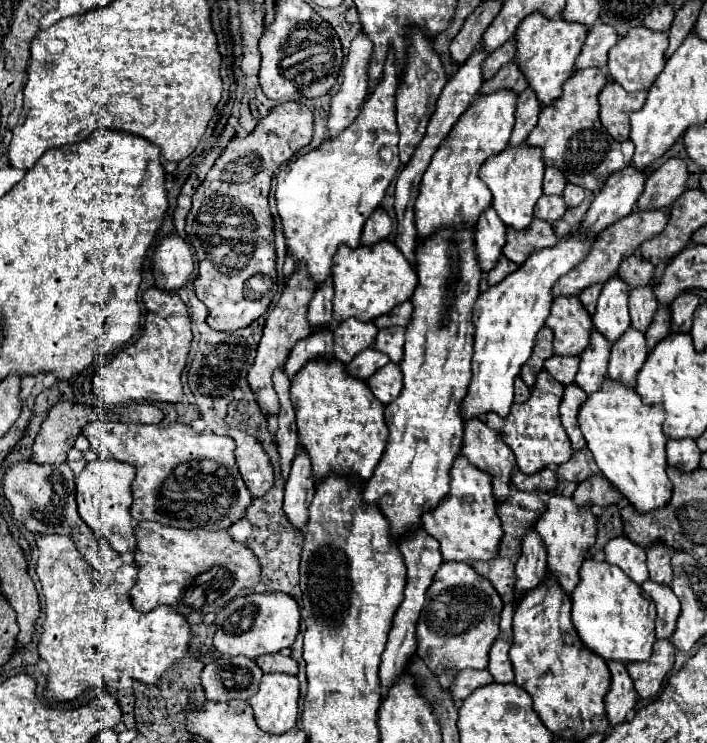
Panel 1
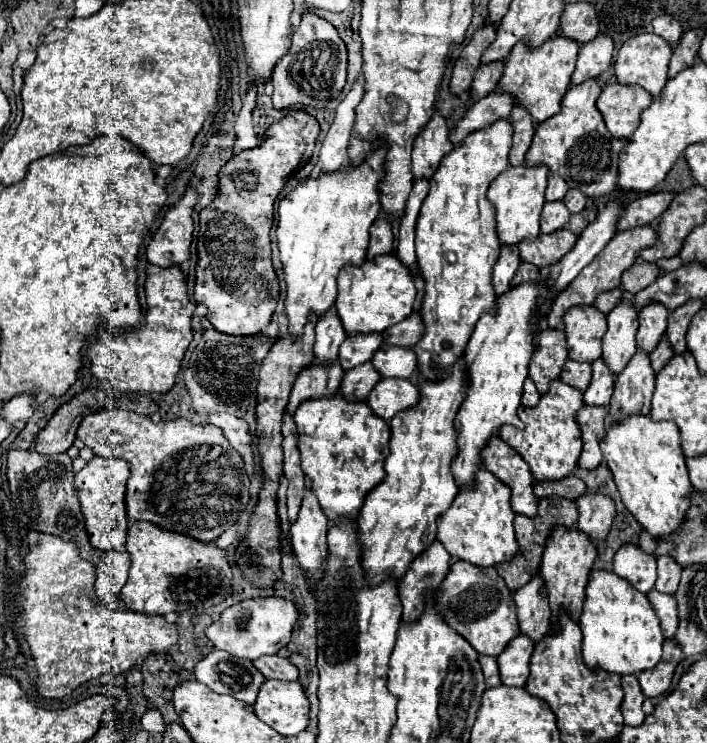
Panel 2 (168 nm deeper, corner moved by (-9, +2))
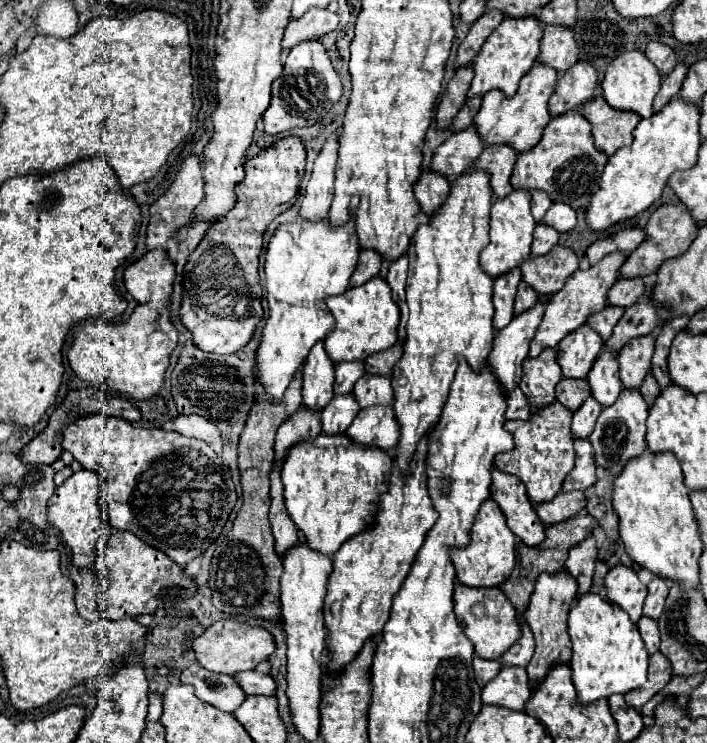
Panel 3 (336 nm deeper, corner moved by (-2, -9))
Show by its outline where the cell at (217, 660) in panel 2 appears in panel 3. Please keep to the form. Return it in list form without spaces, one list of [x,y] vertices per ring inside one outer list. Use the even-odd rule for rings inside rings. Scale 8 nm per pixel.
[[[197,662],[181,672],[181,684],[191,684],[201,700],[209,702],[219,710],[235,712],[239,704],[245,700],[245,694],[237,686],[233,676],[207,672]]]

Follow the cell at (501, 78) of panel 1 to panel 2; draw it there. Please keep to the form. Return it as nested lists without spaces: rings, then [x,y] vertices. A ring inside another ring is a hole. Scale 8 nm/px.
[[[500,87],[494,89],[488,97],[478,99],[472,105],[472,109],[468,109],[466,115],[458,121],[458,125],[454,125],[454,129],[450,131],[450,141],[454,145],[460,145],[468,133],[482,129],[496,119],[508,117],[512,107],[514,107],[514,95],[502,91]]]

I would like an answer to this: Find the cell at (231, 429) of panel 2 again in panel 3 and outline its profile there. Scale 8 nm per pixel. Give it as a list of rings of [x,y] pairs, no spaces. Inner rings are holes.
[[[179,414],[177,418],[171,420],[171,428],[183,436],[191,436],[191,438],[199,438],[203,440],[205,444],[209,444],[217,454],[221,454],[221,448],[223,448],[223,440],[221,440],[221,434],[217,430],[217,424],[203,418],[203,416],[197,416],[197,414],[189,414],[189,416],[183,416]]]

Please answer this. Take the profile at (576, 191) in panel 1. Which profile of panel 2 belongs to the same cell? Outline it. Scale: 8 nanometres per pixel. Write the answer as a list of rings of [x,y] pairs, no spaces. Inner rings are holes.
[[[570,189],[562,201],[566,203],[566,207],[568,207],[570,213],[578,213],[578,211],[582,211],[586,207],[588,197],[582,191],[578,191],[578,189]]]

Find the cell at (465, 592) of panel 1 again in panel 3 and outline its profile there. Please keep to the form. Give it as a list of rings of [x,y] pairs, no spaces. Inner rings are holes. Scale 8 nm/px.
[[[457,584],[453,602],[455,602],[455,614],[461,626],[465,626],[463,632],[475,646],[477,656],[473,658],[473,672],[475,672],[477,684],[485,686],[501,670],[501,662],[497,662],[497,658],[503,652],[507,652],[507,648],[511,648],[521,636],[517,610],[513,608],[513,604],[507,600],[507,596],[499,588],[469,588],[465,584]]]

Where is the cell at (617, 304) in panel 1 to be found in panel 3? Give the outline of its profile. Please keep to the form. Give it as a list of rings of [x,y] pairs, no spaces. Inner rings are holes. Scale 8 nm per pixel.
[[[601,352],[601,356],[595,360],[587,382],[591,386],[591,396],[603,406],[611,406],[619,392],[621,392],[621,384],[619,384],[619,366],[617,366],[617,354],[611,352]]]

